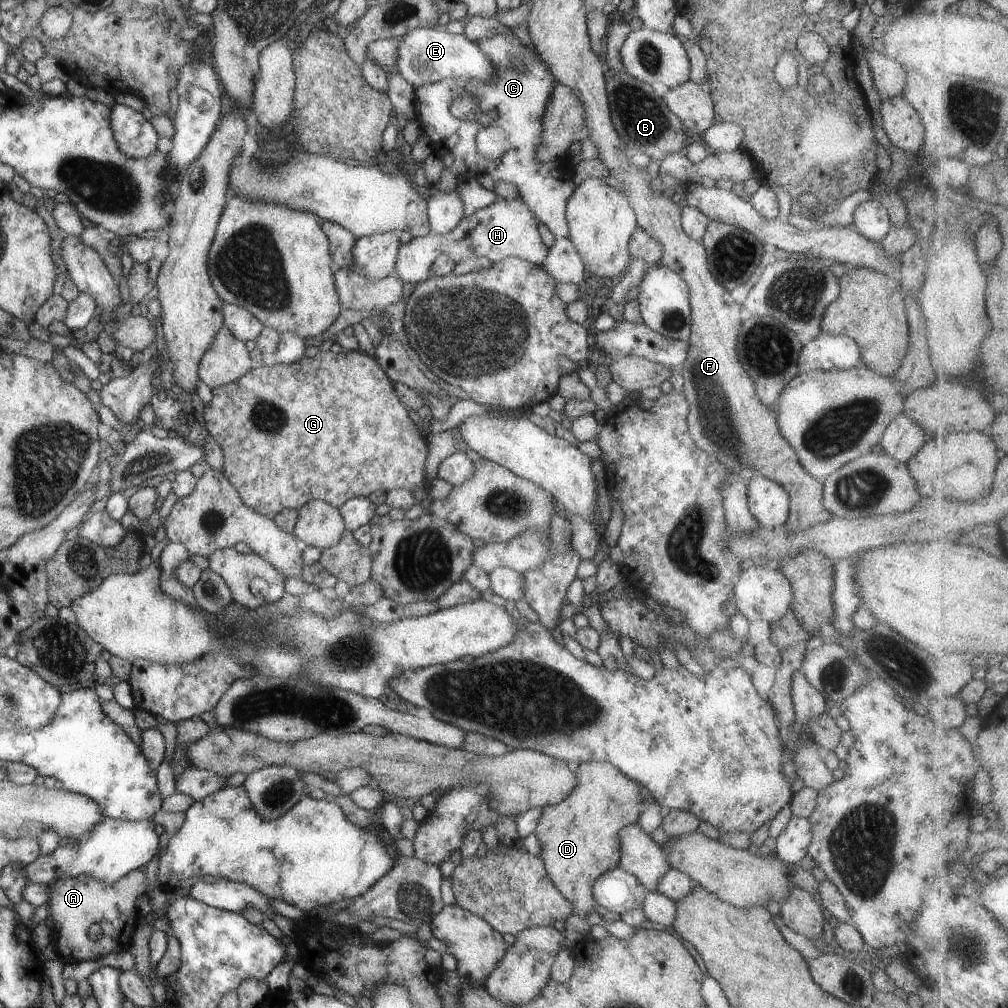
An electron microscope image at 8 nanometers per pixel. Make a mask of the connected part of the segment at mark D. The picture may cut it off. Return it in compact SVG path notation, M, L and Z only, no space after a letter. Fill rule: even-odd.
M608 762L580 763L574 774L576 785L572 792L562 802L542 808L538 827L534 830L542 847L539 858L544 862L546 873L572 906L572 916L565 922L565 943L571 949L592 930L586 914L594 911L597 905L592 898L596 878L619 865L620 830L636 824L645 808L640 794L642 786Z

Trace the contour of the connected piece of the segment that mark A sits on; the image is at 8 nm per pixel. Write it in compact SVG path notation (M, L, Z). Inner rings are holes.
M145 867L136 868L128 872L124 878L113 884L104 884L96 878L89 876L59 878L48 883L50 894L48 894L48 919L53 923L50 934L50 943L64 964L78 964L84 961L94 961L114 952L124 952L131 949L132 932L139 924L139 909L136 900L145 895L149 890L148 878L146 878ZM91 924L100 924L104 933L100 940L93 942L88 937L88 929Z

